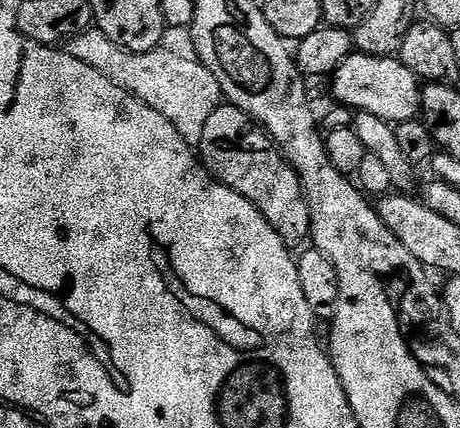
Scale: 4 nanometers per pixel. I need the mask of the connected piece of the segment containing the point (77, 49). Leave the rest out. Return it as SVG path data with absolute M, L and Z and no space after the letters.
M95 25L68 40L67 50L71 57L75 57L75 61L91 65L91 69L103 73L107 81L119 85L119 89L131 93L139 101L143 101L143 105L155 109L155 113L163 113L163 117L167 117L167 121L175 125L189 147L200 148L203 129L211 113L215 113L215 109L223 103L221 86L219 81L215 81L215 73L203 66L200 59L188 60L162 49L131 53L115 45L115 41L111 41L111 37L107 37L107 33L103 33Z

